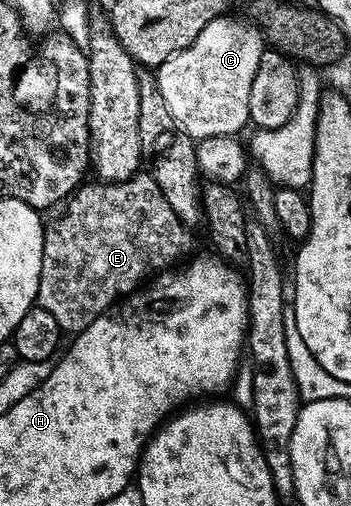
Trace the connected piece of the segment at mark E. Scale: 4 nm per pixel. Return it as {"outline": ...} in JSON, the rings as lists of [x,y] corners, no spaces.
{"outline":[[[138,171],[134,177],[128,177],[125,181],[96,184],[97,185],[88,185],[88,183],[82,184],[80,188],[64,202],[63,208],[60,210],[60,212],[62,211],[61,218],[59,218],[53,226],[50,224],[45,231],[43,263],[41,264],[41,274],[39,275],[39,291],[37,292],[36,304],[40,306],[40,308],[51,311],[51,315],[55,315],[55,319],[59,323],[61,330],[69,335],[80,333],[81,330],[86,329],[100,313],[106,312],[110,307],[116,306],[122,298],[134,292],[134,290],[144,282],[141,281],[144,277],[149,279],[158,271],[168,270],[170,266],[172,266],[169,264],[189,245],[190,230],[181,222],[179,215],[175,215],[175,211],[171,211],[171,203],[167,203],[167,199],[163,197],[163,191],[159,191],[159,183],[155,183],[152,173],[148,171]]]}

